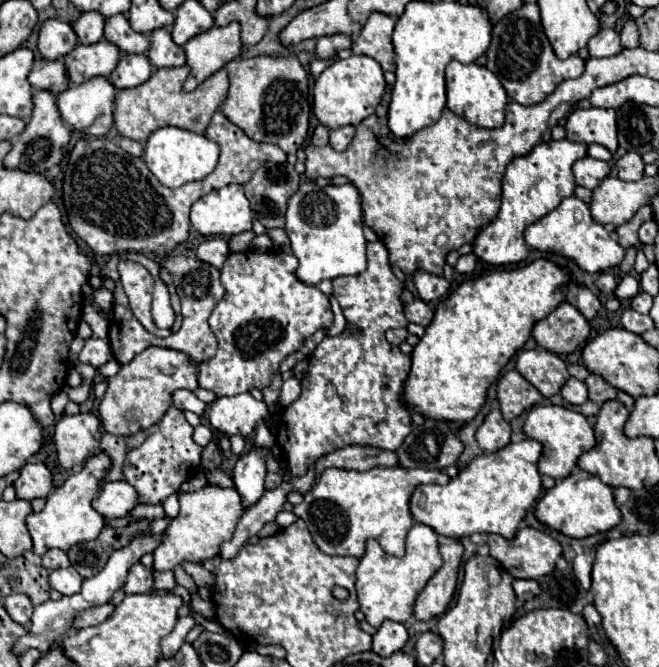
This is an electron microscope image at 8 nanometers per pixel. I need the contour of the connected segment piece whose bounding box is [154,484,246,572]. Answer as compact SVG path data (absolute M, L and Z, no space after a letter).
M206 484L198 492L180 494L180 514L166 528L164 542L154 550L154 570L172 570L184 560L202 562L220 554L220 544L232 538L238 520L244 514L244 504L236 488L222 488L216 484Z

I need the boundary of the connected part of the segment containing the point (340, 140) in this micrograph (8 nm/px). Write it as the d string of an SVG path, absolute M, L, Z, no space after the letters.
M342 126L342 128L336 128L336 130L330 130L330 146L336 152L346 150L348 144L352 142L352 138L354 138L354 132L356 132L354 126Z

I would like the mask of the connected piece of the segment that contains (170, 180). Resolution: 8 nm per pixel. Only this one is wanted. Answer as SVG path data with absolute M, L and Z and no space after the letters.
M158 128L154 130L146 144L144 144L144 156L148 170L160 180L160 184L168 188L178 188L192 180L202 180L206 174L210 174L218 164L218 144L208 140L204 134L194 134L182 128Z

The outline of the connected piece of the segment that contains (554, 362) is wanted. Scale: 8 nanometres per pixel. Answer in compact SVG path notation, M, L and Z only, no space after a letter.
M544 348L524 350L516 358L516 370L534 384L546 398L560 392L560 386L570 378L566 364Z

